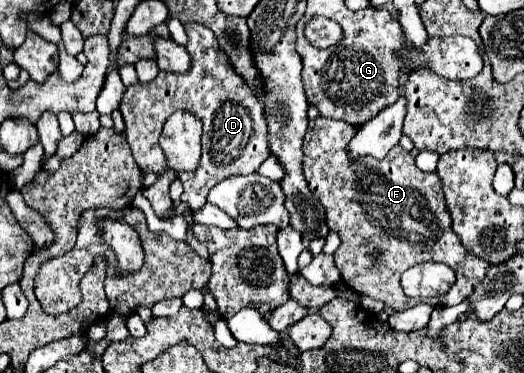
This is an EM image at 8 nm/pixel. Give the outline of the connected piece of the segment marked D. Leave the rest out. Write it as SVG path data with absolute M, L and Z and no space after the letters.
M187 23L185 25L185 33L189 37L187 41L187 53L191 55L191 69L187 73L171 73L171 71L159 71L159 75L145 83L145 85L131 85L127 87L121 107L119 111L123 113L123 121L127 127L127 143L131 147L133 159L135 163L141 167L143 173L163 173L167 163L165 163L165 155L163 151L159 151L159 133L163 129L163 123L167 121L167 117L173 111L185 109L195 113L201 121L203 121L203 153L201 153L201 163L197 167L197 171L193 173L179 173L179 179L185 187L181 201L189 203L191 209L199 209L205 203L207 193L223 179L227 179L229 175L249 175L255 173L257 167L269 157L269 147L267 147L267 123L263 119L263 107L255 95L255 91L247 85L247 81L235 71L235 67L231 65L229 57L221 51L217 37L211 29L207 29L205 25L199 23Z

